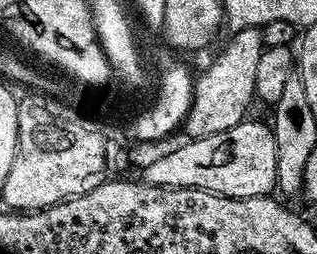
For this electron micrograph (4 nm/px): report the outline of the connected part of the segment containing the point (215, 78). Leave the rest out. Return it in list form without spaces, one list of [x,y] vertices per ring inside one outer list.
[[[260,28],[238,29],[233,38],[221,49],[221,54],[200,74],[193,83],[193,98],[183,129],[190,138],[215,135],[227,131],[246,120],[249,104],[255,101],[255,70],[259,67],[259,55],[265,48]]]

